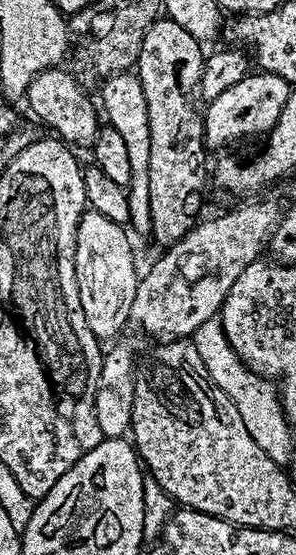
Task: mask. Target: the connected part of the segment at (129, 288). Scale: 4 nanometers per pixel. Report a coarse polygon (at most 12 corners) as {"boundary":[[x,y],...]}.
{"boundary":[[85,209],[76,279],[90,332],[129,325],[138,281],[129,231]]}

